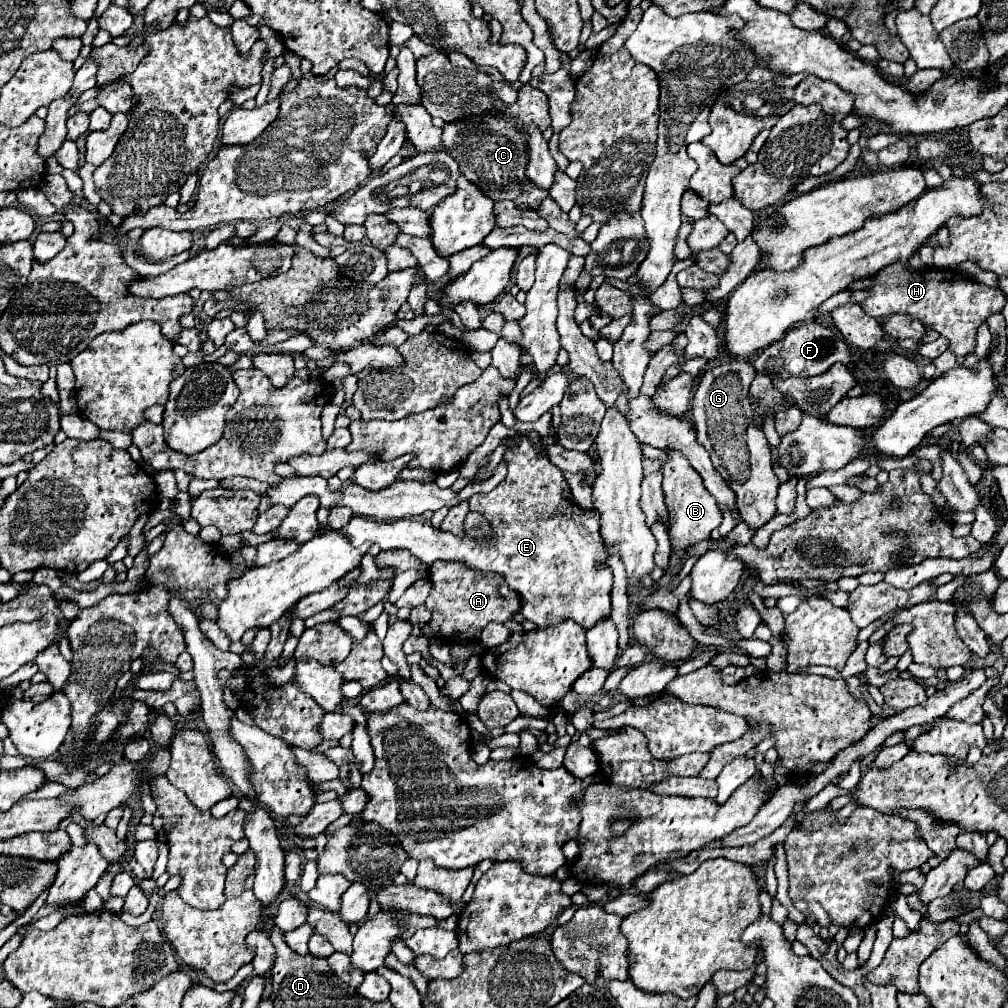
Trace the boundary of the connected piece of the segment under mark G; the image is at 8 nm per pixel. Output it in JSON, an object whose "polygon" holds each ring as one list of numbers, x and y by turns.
{"polygon":[[742,358,710,368,708,372,704,372,704,376,700,376,690,410,696,438,708,450,714,468,736,492,736,506,740,518,748,524,750,530,762,528,778,514,774,500,780,484,778,476,772,472,768,440,764,432,754,424,752,408,748,402,748,388,754,376,756,370,752,362]]}

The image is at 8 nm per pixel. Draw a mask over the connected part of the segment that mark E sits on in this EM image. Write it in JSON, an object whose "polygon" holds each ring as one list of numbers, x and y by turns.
{"polygon":[[526,436,516,440,516,446,506,452,504,460,508,462,506,480,498,484,490,494,478,494,468,500,470,510,480,512,492,524,492,540,474,542,468,536,459,538,449,532,434,530,430,522,410,518,394,522,376,522,372,518,354,516,350,524,344,526,340,532,344,532,344,536,348,536,356,546,360,546,362,542,374,542,380,546,380,550,410,550,412,556,416,556,420,562,428,566,432,566,436,560,454,560,464,562,470,568,482,572,500,574,512,590,522,594,522,614,526,616,526,620,534,622,540,628,560,624,562,620,574,620,582,628,590,628,598,620,610,616,610,588,612,588,610,568,596,570,596,566,604,564,608,558,600,536,598,512,580,508,562,496,562,490,568,488,566,480,562,478,562,472,556,466,552,466,542,452,538,454,538,450]]}

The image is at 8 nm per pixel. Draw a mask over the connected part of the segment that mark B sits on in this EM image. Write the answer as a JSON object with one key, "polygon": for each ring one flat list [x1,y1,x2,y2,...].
{"polygon":[[670,452,668,462,662,464,664,472,664,496,666,496,666,508,670,518,670,542,672,542,672,554,670,554,670,566,666,572,678,574,680,572,680,560,688,552,690,546,696,542,708,540,710,532,720,526,722,512,716,504,716,500,710,496,710,492,704,488,698,472,680,456,680,452]]}

